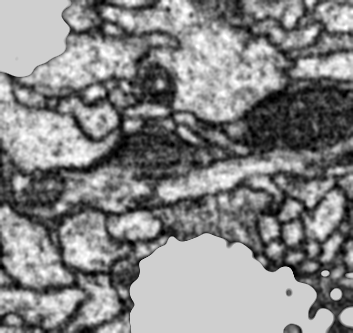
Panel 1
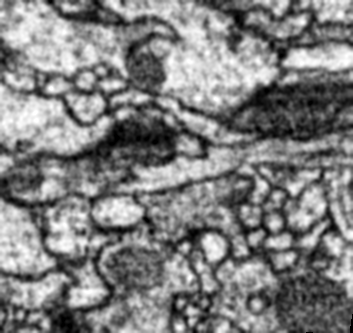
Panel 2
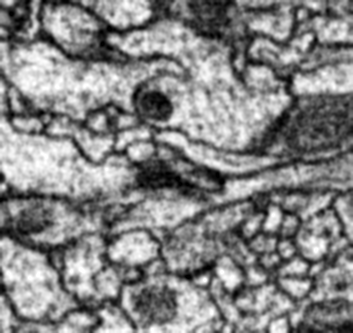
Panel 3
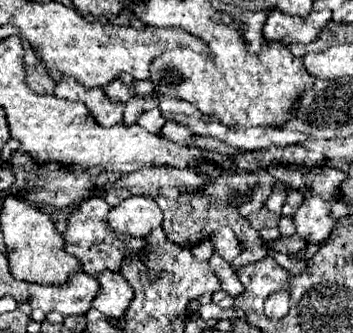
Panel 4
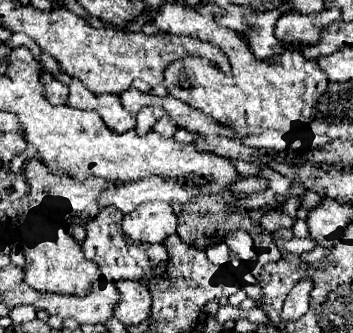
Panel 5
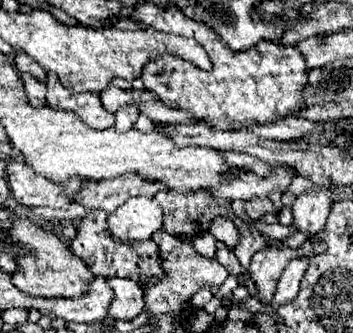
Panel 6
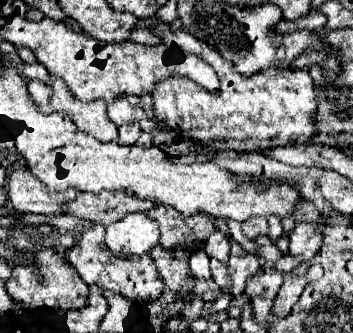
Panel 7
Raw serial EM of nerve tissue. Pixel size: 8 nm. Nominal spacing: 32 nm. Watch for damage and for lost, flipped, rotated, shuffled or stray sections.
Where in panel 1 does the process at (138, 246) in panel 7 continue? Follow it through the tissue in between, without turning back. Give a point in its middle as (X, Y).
(140, 225)

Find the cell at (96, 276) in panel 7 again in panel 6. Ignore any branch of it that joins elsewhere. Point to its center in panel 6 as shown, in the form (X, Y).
(106, 257)

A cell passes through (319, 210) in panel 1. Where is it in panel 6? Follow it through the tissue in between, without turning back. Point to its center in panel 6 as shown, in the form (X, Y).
(311, 209)

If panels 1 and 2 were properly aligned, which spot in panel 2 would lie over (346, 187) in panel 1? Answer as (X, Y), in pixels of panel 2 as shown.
(331, 178)

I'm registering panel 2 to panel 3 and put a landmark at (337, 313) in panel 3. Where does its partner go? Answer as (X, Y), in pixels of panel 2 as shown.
(317, 290)

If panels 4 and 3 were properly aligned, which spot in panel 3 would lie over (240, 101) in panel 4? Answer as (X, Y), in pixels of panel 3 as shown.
(230, 128)

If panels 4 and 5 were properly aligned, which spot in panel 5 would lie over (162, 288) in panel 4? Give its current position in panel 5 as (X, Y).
(179, 292)

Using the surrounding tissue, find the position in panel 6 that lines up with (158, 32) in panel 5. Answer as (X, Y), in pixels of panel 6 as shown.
(132, 27)

